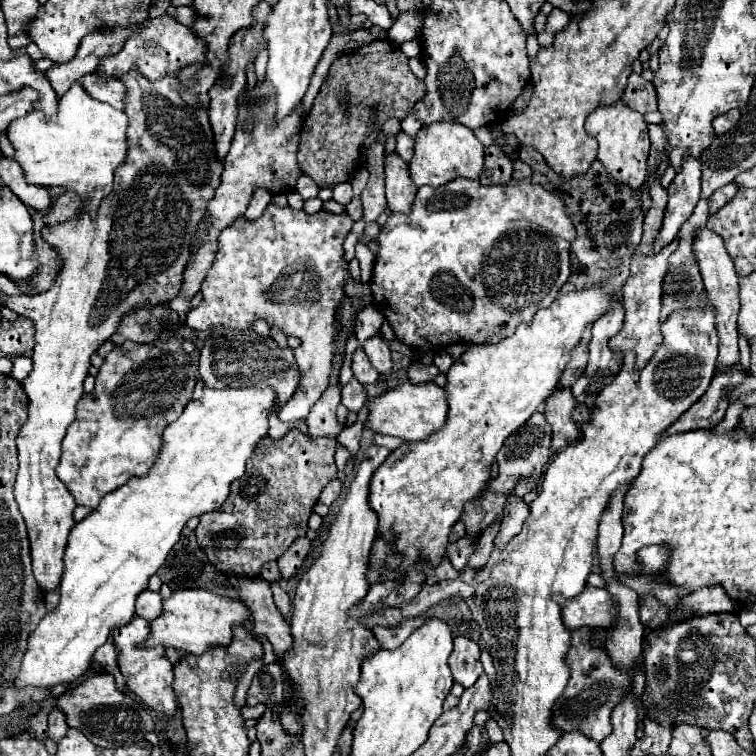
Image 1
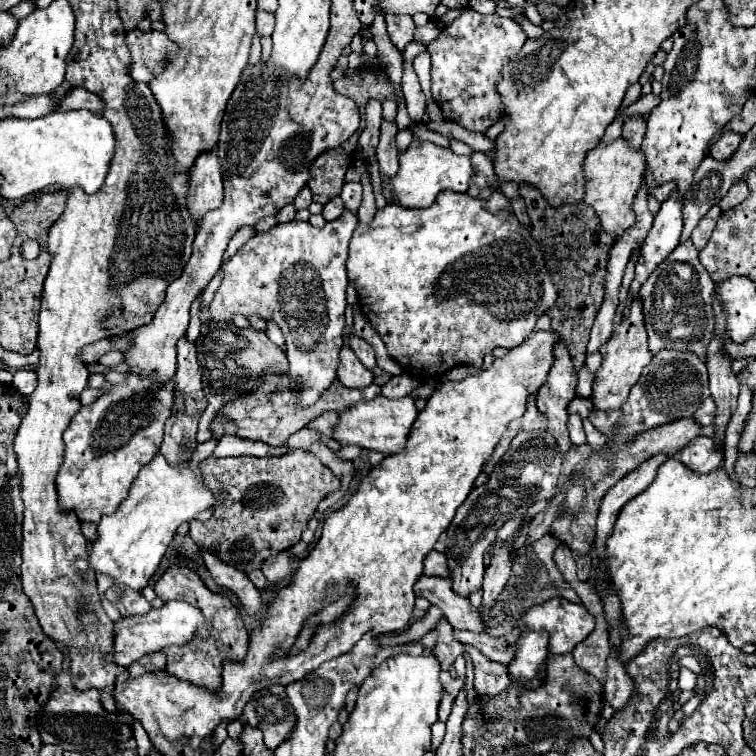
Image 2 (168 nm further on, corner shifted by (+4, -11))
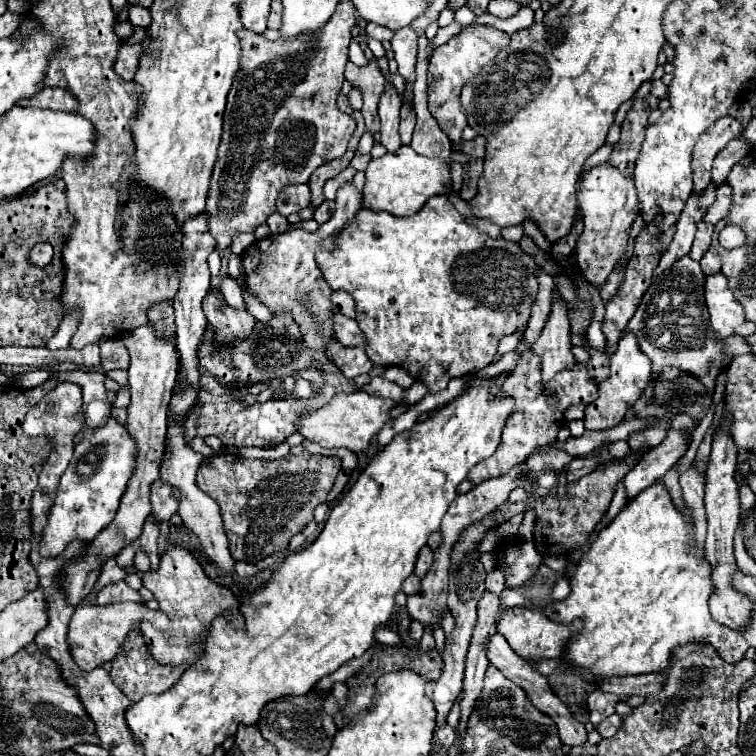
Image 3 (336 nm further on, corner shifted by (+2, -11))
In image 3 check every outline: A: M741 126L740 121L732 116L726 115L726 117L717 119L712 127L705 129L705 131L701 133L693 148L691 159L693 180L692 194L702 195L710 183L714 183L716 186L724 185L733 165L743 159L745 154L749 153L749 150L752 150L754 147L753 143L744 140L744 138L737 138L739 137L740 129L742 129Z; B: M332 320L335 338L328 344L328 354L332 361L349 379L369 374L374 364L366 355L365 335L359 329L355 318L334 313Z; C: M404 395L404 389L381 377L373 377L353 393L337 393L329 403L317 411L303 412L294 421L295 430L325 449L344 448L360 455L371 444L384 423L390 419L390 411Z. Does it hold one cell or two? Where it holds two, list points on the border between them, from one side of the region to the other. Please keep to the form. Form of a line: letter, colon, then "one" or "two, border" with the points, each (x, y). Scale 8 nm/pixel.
A: two, border (736, 138), (733, 138), (712, 160), (710, 170), (710, 180), (712, 182)
B: two, border (333, 338), (347, 346), (357, 345), (363, 347)
C: two, border (359, 390), (377, 397), (390, 398), (394, 402)

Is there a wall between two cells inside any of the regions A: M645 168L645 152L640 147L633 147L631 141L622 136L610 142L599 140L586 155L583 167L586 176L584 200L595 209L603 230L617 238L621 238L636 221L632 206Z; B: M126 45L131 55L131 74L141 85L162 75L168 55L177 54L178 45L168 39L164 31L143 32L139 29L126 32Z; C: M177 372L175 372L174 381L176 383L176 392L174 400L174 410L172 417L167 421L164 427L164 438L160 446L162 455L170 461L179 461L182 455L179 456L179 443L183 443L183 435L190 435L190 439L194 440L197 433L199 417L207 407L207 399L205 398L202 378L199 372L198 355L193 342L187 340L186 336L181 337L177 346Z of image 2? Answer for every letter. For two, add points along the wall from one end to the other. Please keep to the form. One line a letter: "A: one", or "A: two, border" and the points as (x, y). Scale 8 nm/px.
A: one
B: one
C: one

